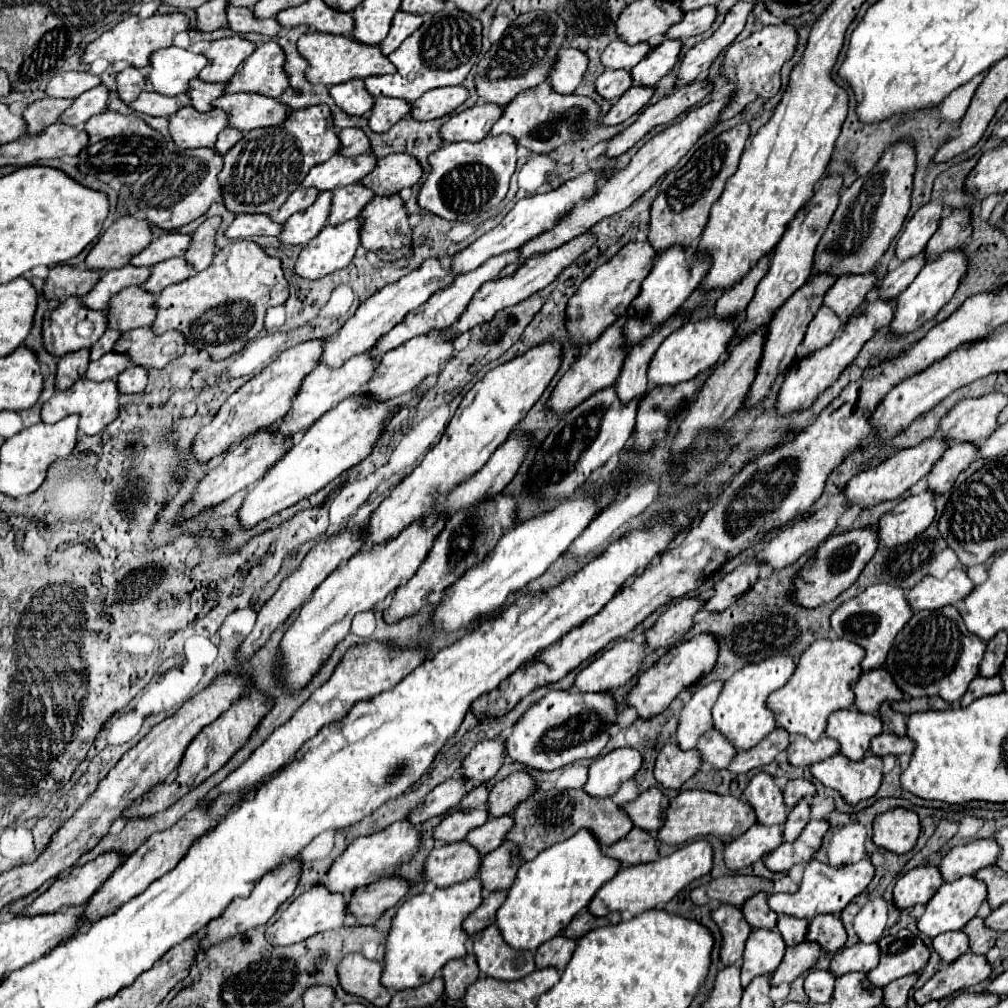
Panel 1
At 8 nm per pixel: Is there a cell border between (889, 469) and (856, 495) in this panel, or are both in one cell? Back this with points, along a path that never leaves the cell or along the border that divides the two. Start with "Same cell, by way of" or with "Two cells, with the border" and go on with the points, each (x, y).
Same cell, by way of (871, 479)

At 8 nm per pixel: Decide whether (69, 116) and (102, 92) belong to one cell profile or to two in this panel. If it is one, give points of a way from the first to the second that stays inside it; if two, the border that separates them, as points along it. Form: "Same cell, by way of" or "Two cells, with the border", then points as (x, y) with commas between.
Same cell, by way of (88, 110)

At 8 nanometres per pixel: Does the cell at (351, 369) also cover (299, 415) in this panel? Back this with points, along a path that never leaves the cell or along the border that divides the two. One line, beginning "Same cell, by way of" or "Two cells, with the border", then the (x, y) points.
Same cell, by way of (325, 394)

